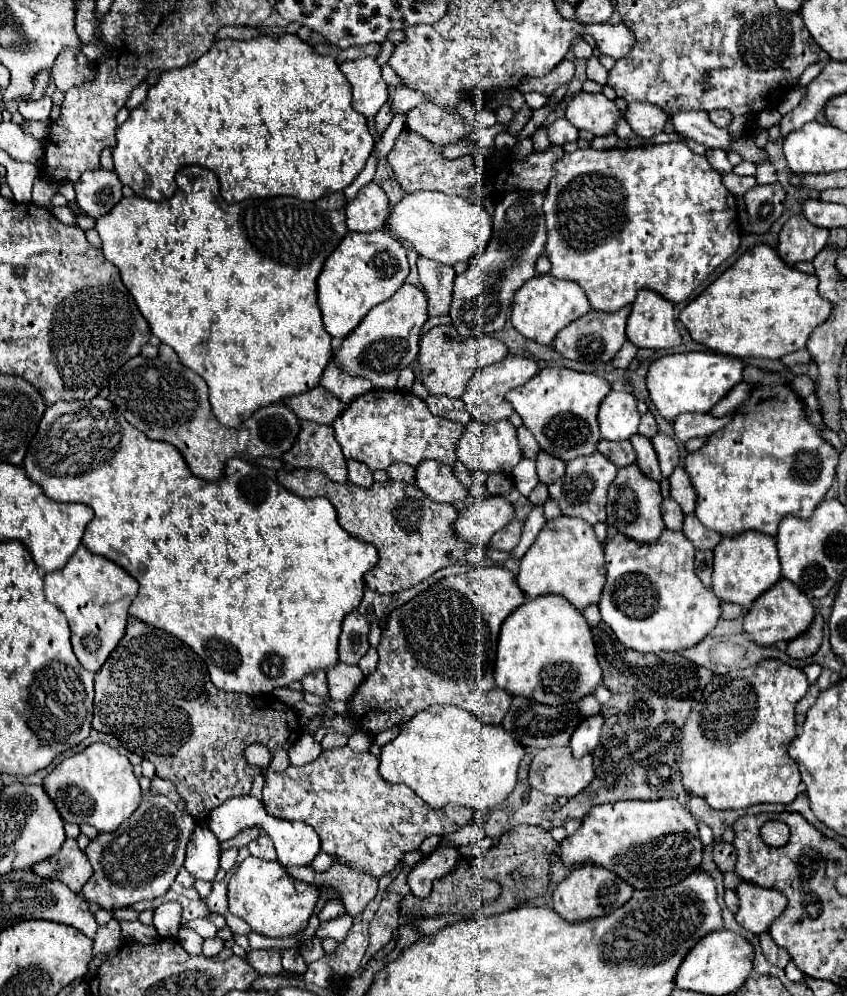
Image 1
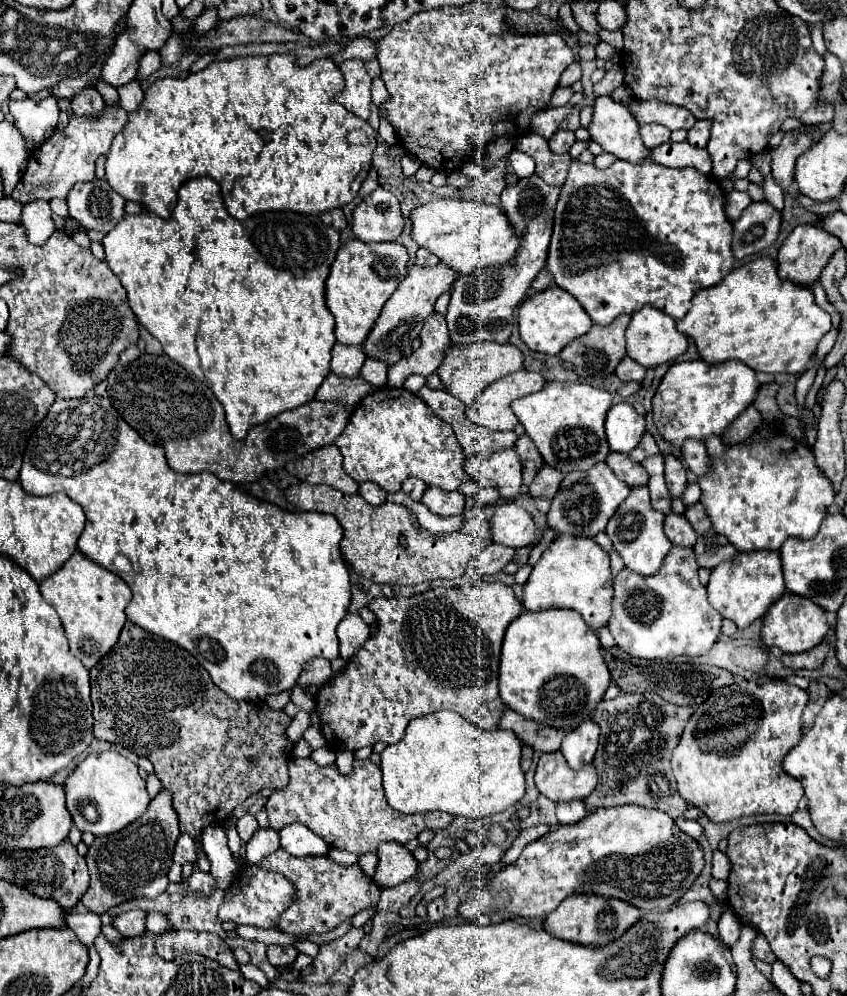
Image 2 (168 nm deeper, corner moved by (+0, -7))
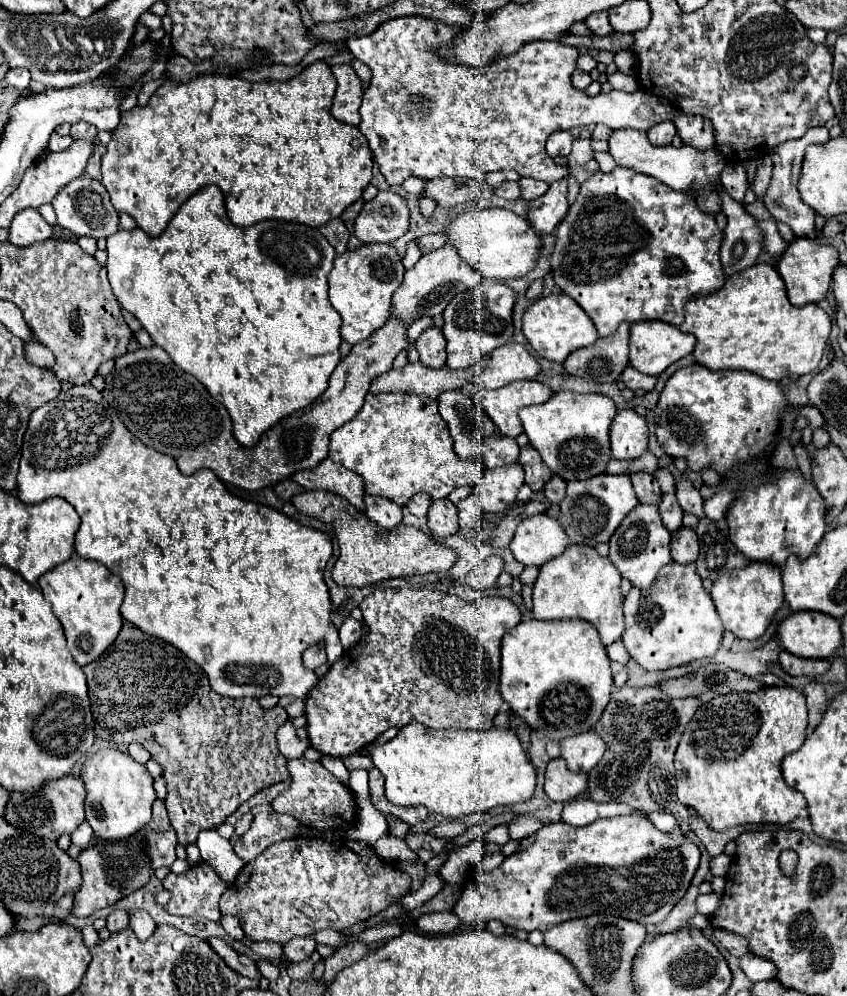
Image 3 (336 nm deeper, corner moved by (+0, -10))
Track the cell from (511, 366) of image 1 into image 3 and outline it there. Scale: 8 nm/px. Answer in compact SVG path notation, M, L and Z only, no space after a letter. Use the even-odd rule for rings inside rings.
M535 379L515 381L495 391L481 391L479 405L497 425L497 429L505 435L515 439L523 427L519 421L519 409L527 405L539 405L551 397L551 389Z

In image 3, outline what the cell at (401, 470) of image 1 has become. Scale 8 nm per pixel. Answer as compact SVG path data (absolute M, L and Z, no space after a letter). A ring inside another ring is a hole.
M419 491L419 493L415 493L415 495L409 499L409 503L407 503L405 507L407 507L409 513L413 513L415 517L425 517L429 505L431 505L431 497L429 497L427 493Z

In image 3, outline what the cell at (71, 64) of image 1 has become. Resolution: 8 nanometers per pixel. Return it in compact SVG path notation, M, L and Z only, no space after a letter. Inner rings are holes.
M79 121L79 123L75 123L73 127L71 127L71 137L73 139L95 139L97 137L97 127L93 127L91 123L83 123L83 121Z

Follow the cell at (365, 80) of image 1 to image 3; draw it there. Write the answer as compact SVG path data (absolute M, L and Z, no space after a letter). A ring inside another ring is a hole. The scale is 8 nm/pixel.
M333 65L333 75L337 79L337 93L333 97L333 107L331 113L335 119L349 123L349 125L359 125L359 107L363 99L363 85L351 65Z

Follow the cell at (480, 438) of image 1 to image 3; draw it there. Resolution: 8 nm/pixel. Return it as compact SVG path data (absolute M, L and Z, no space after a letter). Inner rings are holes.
M519 463L487 469L475 483L479 505L485 513L503 513L515 503L515 495L523 485L523 467Z

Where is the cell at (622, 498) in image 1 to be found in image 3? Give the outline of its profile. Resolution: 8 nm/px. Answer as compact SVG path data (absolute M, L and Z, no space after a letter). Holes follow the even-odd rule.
M639 503L631 513L627 513L627 517L621 521L617 531L613 533L609 541L609 559L621 571L621 575L631 581L631 585L639 589L647 589L657 577L659 569L673 561L669 553L669 541L671 541L671 533L661 523L657 505Z

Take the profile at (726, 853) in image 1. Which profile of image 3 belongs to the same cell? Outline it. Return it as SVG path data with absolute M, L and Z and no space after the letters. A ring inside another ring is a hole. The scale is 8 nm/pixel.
M721 853L721 855L717 855L717 857L711 859L711 873L715 877L725 877L729 865L731 865L731 857L725 855L725 853Z

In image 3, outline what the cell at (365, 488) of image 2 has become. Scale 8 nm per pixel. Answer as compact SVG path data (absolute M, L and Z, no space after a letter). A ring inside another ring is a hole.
M365 495L365 515L383 529L393 529L401 523L401 507L377 495Z

